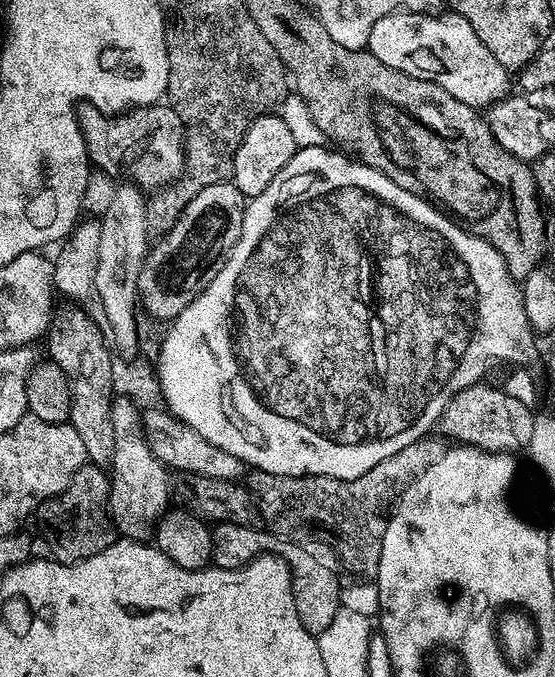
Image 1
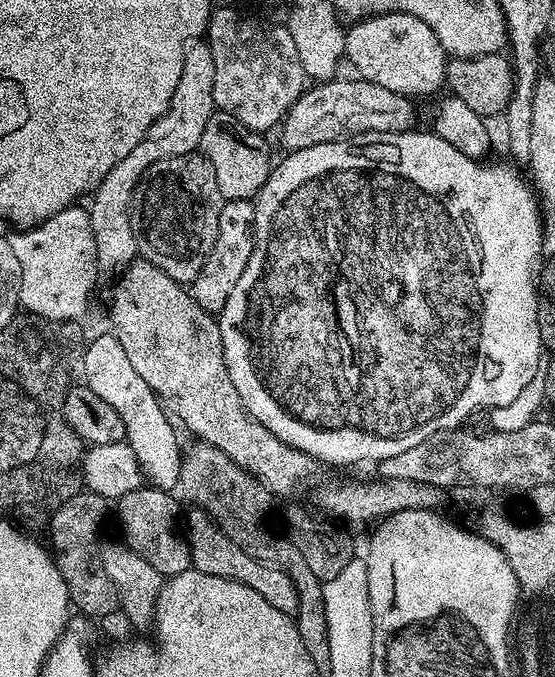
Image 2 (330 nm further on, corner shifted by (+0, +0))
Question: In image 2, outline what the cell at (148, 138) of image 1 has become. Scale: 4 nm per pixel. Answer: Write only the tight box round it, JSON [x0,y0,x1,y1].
[138,154,224,285]

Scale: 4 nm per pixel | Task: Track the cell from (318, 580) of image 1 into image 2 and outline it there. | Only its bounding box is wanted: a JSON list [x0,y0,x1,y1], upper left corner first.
[186,507,298,617]

